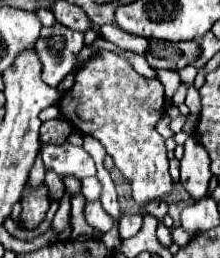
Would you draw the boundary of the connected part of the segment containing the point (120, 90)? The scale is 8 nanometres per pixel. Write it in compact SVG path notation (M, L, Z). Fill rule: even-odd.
M103 50L99 58L91 58L75 76L75 86L59 100L61 116L83 134L97 138L113 158L117 170L131 182L133 200L147 204L171 192L169 160L163 138L155 132L155 124L165 114L163 84L139 76L125 58Z

